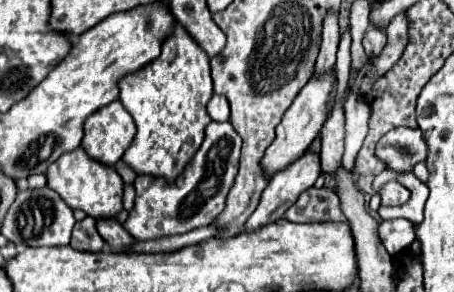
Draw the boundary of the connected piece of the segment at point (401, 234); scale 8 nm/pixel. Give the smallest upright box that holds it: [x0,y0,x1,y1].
[378,219,416,257]

